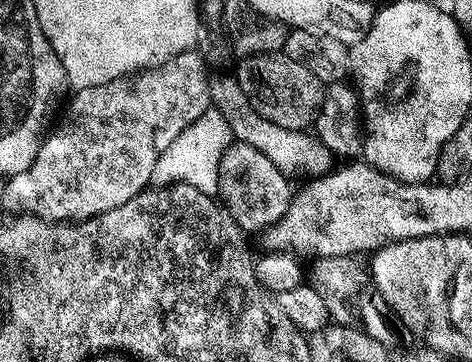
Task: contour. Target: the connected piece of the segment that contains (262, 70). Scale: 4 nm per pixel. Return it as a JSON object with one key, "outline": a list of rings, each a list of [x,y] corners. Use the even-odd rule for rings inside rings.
{"outline":[[[284,53],[267,55],[246,55],[235,71],[235,78],[251,105],[267,121],[283,125],[288,131],[303,131],[314,126],[321,112],[321,102],[325,99],[326,84],[299,61]]]}

